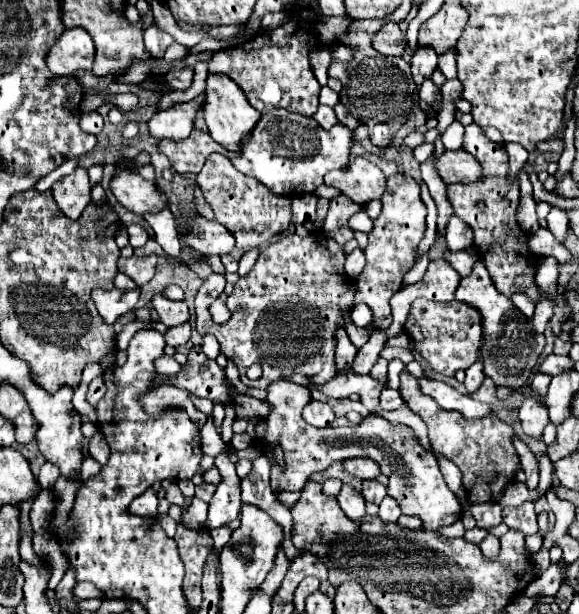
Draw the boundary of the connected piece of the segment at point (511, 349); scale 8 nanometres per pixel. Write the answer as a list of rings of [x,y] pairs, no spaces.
[[[478,260],[472,272],[460,280],[460,286],[456,290],[456,300],[476,306],[482,314],[484,342],[480,358],[484,364],[484,374],[490,376],[496,386],[500,384],[512,388],[522,386],[530,378],[532,368],[538,364],[538,358],[544,348],[544,334],[536,334],[528,318],[510,302],[510,298],[496,290],[482,260]]]

